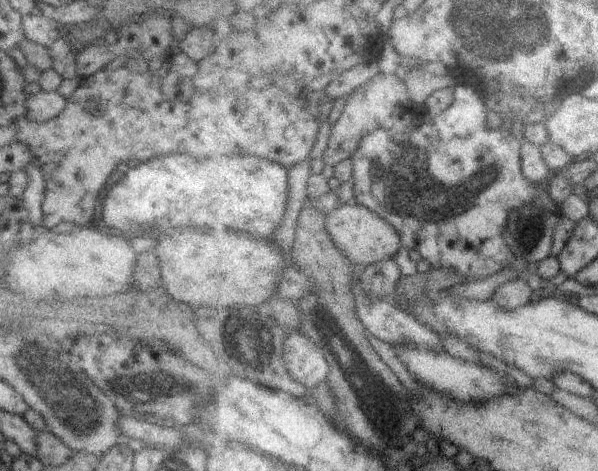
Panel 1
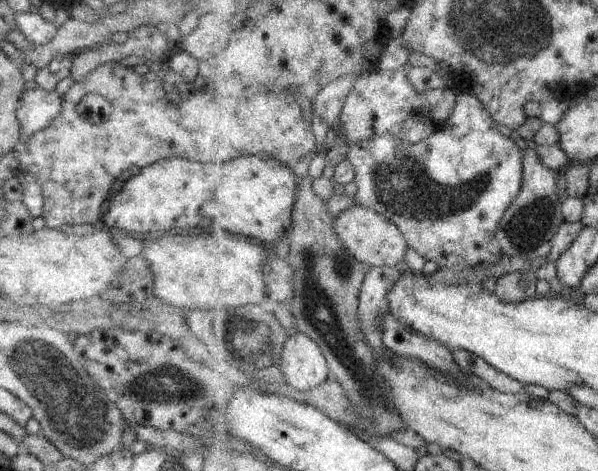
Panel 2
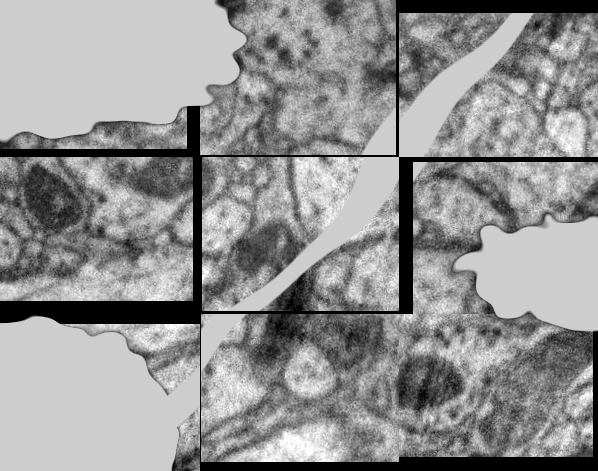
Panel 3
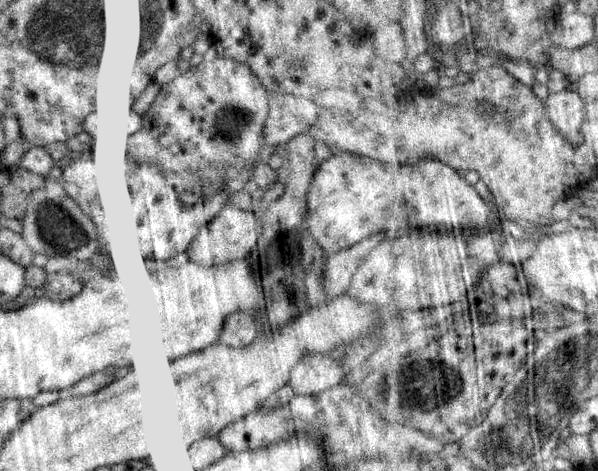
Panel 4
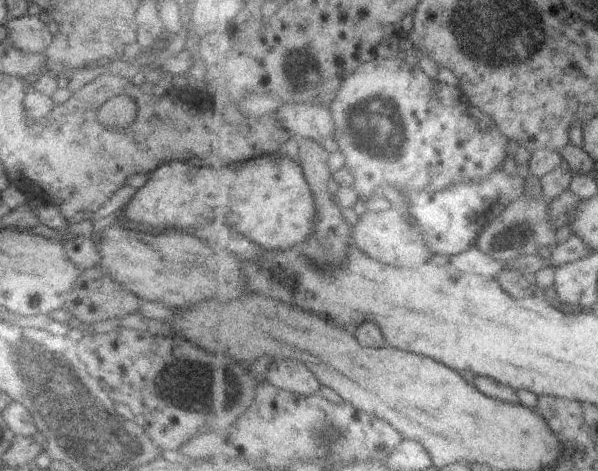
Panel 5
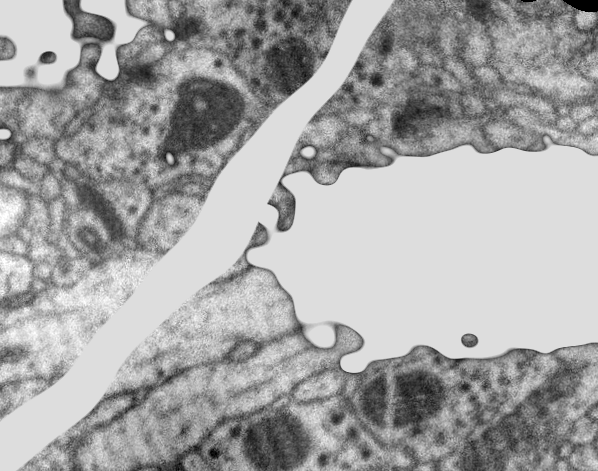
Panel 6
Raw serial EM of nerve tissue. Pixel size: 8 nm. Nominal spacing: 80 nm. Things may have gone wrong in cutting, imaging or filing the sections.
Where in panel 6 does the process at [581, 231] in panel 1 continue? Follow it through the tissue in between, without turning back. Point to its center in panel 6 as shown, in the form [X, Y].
[9, 275]

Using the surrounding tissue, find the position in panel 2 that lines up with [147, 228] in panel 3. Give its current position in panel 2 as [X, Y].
[435, 250]

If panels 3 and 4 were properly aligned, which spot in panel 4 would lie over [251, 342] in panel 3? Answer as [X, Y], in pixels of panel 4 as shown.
[253, 343]

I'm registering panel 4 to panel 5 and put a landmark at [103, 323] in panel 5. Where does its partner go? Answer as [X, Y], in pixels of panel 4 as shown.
[512, 321]

